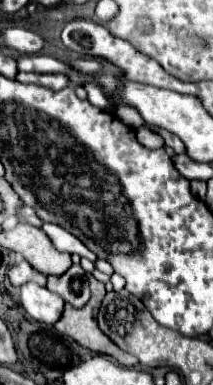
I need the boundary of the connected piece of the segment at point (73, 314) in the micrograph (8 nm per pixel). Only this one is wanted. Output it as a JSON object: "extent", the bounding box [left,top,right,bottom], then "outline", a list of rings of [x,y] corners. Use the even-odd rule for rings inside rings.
{"extent":[54,277,138,367],"outline":[[[90,277],[90,291],[92,291],[92,297],[82,309],[76,309],[76,307],[66,303],[64,313],[62,313],[60,321],[54,325],[54,329],[62,335],[68,335],[70,339],[74,339],[76,343],[80,343],[86,349],[92,349],[96,353],[114,357],[118,363],[122,363],[126,367],[138,365],[138,359],[134,355],[118,349],[118,345],[114,345],[110,341],[110,337],[106,337],[98,327],[96,311],[100,309],[100,303],[106,295],[104,283]]]}

